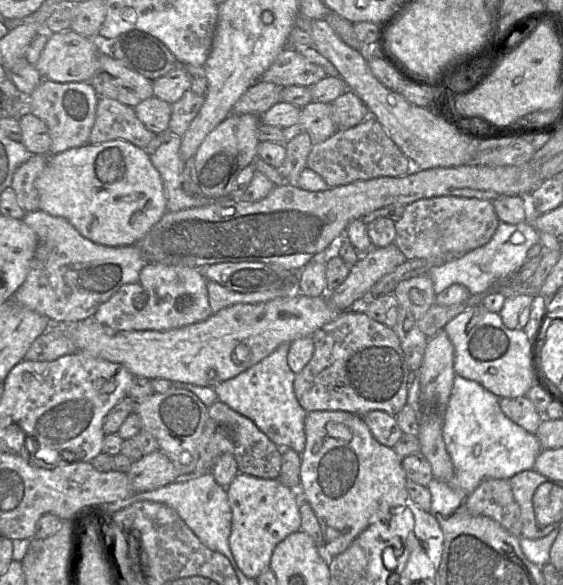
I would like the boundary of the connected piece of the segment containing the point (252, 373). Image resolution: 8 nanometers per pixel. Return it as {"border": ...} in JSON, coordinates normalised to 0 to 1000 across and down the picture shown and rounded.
{"border":[[[503,586],[480,607],[417,644],[380,660],[387,684],[442,715],[496,766],[513,766],[536,776],[544,759],[545,704],[522,670],[526,639],[510,621],[517,586]]]}

